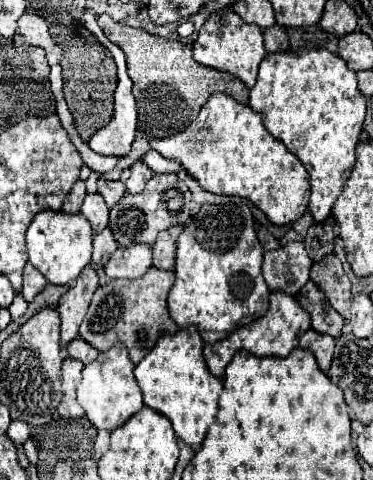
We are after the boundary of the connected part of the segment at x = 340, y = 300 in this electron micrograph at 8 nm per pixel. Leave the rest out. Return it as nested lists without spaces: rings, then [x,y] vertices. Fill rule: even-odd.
[[[328,254],[312,264],[310,280],[324,290],[326,298],[330,300],[336,312],[350,314],[350,300],[352,300],[350,280],[342,268],[342,262],[334,254]]]

